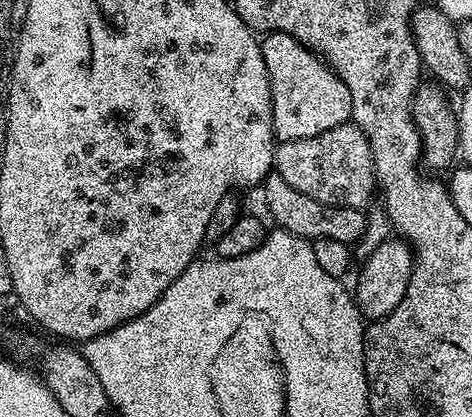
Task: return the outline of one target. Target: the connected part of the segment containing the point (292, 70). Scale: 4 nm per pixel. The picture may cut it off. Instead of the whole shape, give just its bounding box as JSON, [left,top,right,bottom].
[261,31,351,143]

